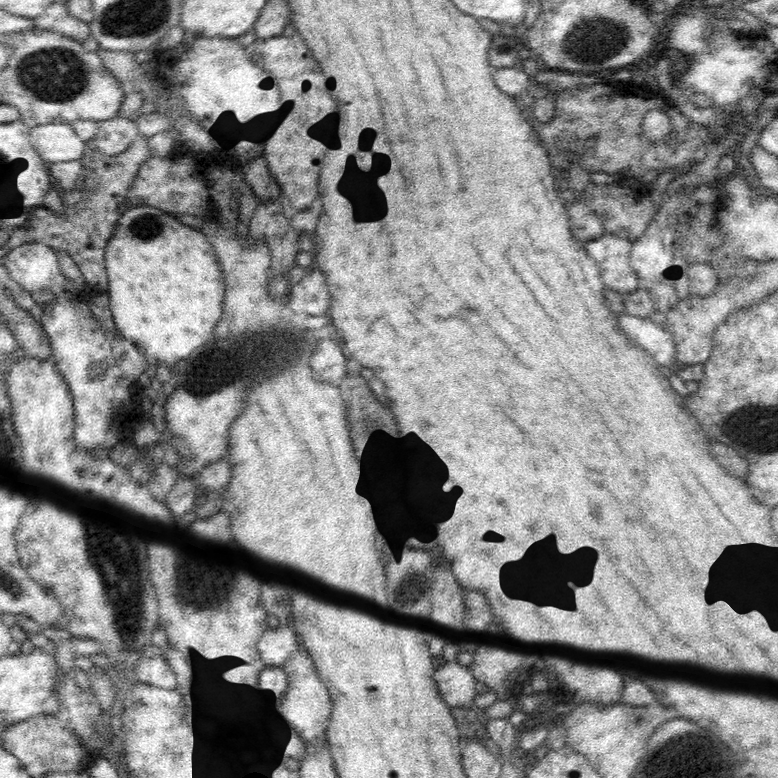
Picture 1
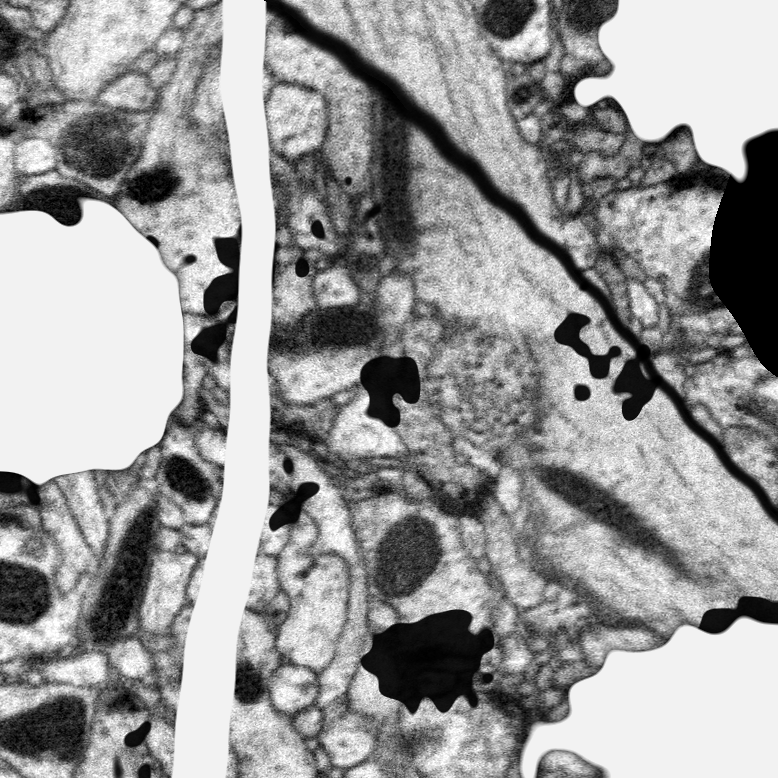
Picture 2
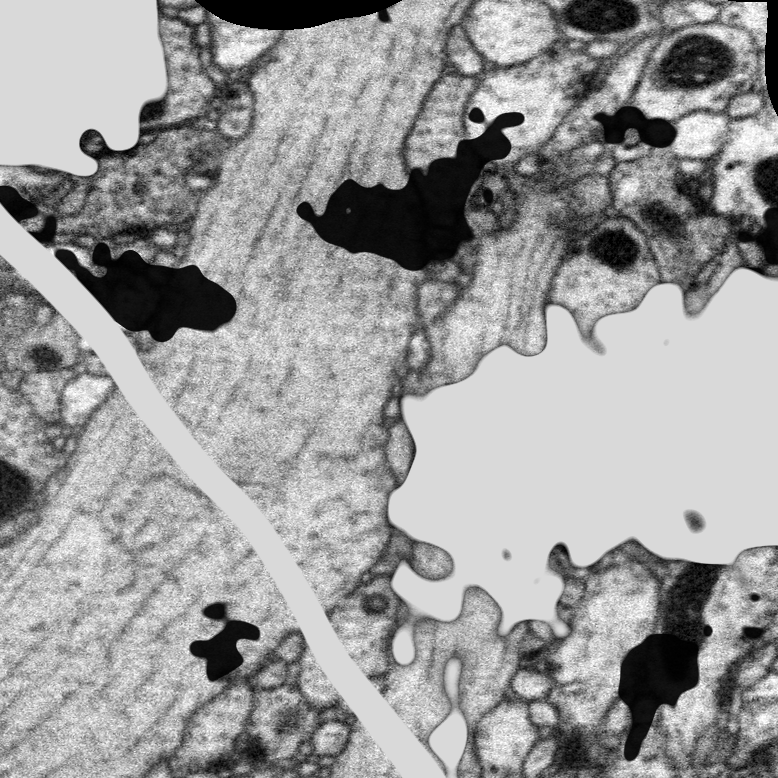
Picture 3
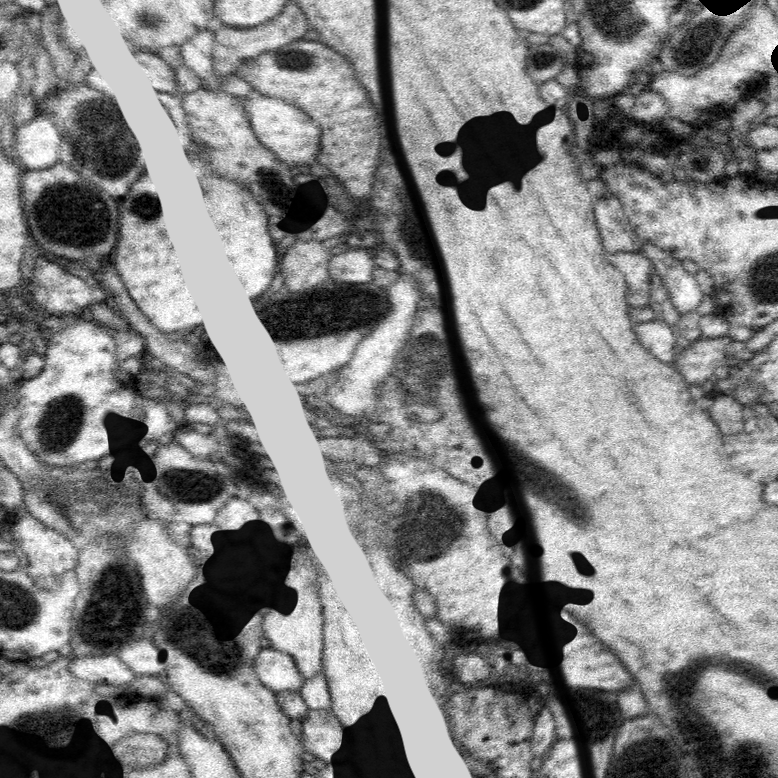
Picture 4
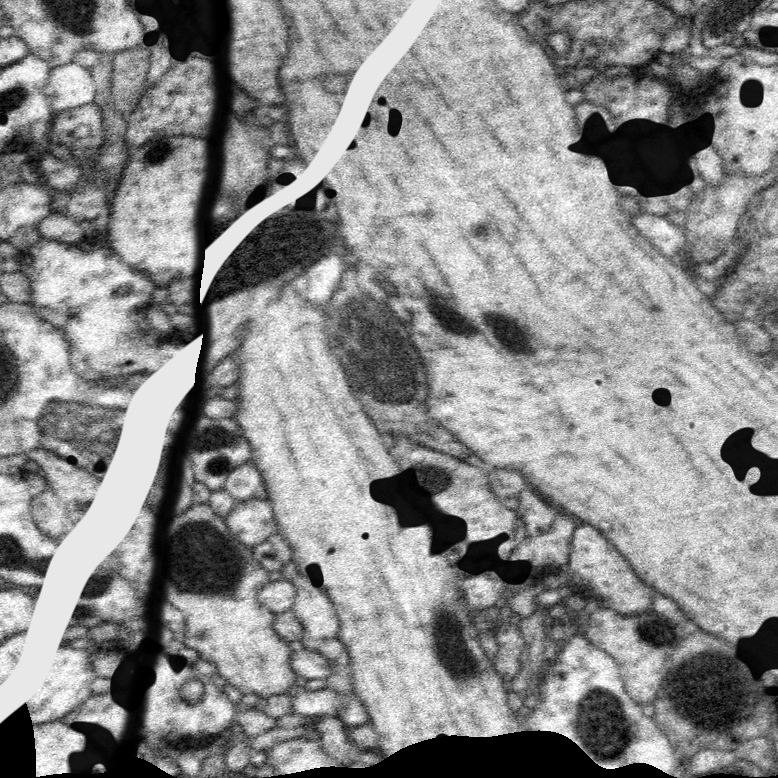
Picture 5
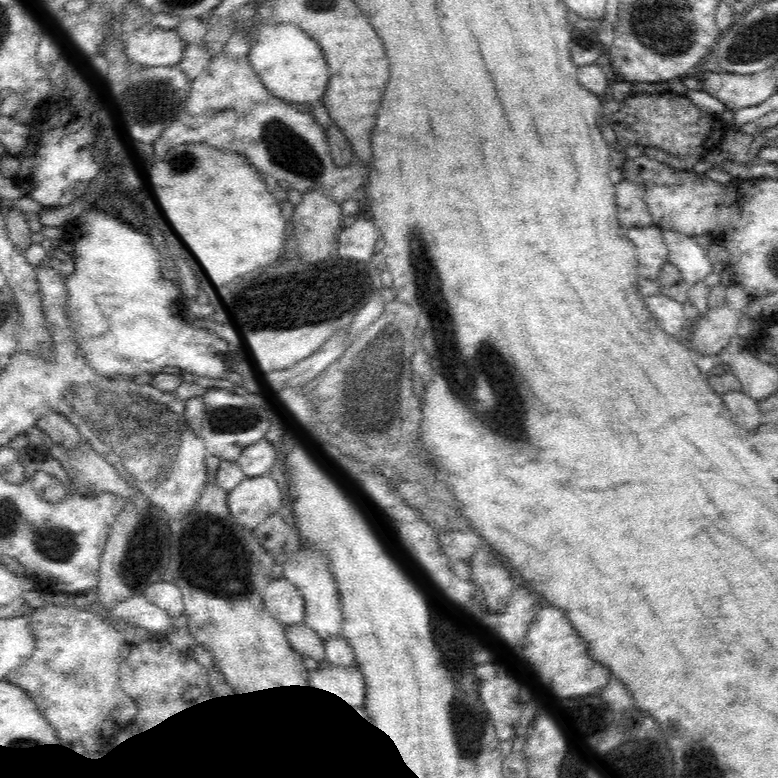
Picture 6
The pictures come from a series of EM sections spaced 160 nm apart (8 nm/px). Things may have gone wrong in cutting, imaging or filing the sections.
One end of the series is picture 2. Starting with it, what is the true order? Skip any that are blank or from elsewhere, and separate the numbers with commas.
2, 4, 6, 5, 1, 3

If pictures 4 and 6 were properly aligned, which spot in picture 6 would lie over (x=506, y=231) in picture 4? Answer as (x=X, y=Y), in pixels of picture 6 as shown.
(x=523, y=200)

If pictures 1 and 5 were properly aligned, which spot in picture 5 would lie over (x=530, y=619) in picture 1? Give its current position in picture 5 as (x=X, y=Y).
(x=565, y=490)

